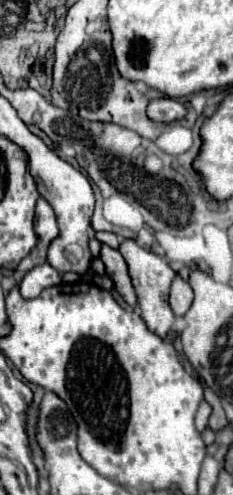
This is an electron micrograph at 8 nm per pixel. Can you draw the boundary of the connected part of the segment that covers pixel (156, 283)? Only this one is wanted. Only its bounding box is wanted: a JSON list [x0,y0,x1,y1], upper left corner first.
[118,237,176,337]

